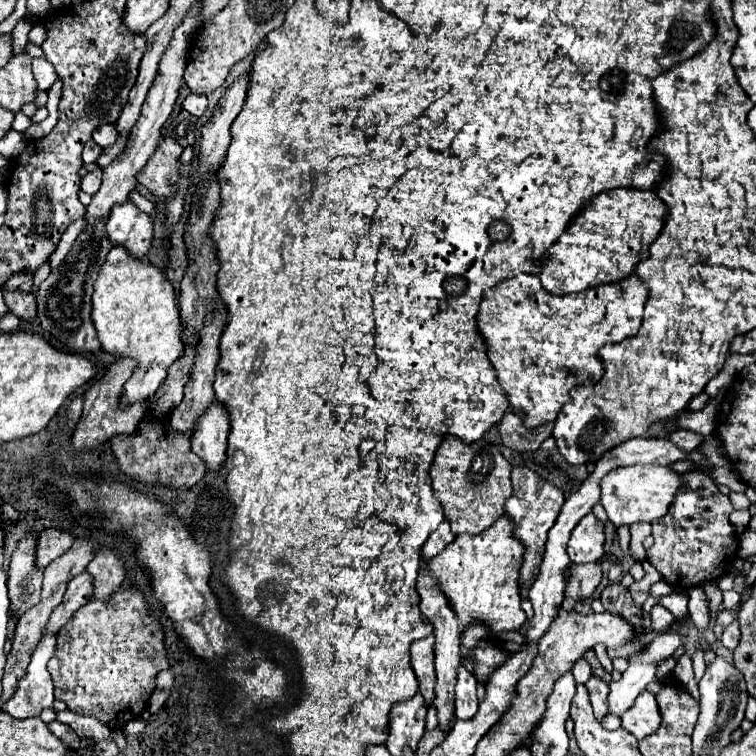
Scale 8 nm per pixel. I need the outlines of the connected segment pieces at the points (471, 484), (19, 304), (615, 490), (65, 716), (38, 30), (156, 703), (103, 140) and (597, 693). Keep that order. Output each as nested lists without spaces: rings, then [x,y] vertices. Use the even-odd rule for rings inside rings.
[[[448,433],[436,451],[428,473],[434,495],[442,503],[444,517],[452,525],[454,535],[478,535],[488,529],[504,513],[504,501],[512,495],[512,465],[502,457],[498,445],[494,445],[488,437],[466,445],[456,435]]]
[[[4,291],[4,301],[12,313],[24,321],[34,321],[36,317],[36,297],[24,291]]]
[[[662,465],[618,467],[618,469],[612,469],[600,481],[600,489],[602,489],[600,503],[604,505],[608,519],[612,521],[612,525],[616,529],[622,527],[622,525],[630,527],[638,521],[654,523],[668,513],[668,507],[674,501],[676,491],[682,489],[682,487],[684,487],[684,479],[680,477],[680,473],[676,473],[670,467],[662,467]]]
[[[60,711],[56,719],[70,725],[80,739],[86,739],[86,737],[92,737],[94,741],[110,739],[110,729],[104,727],[92,715],[82,715],[82,713],[74,713],[74,711]]]
[[[36,23],[32,25],[32,29],[28,33],[28,41],[41,46],[46,38],[46,30],[42,24]]]
[[[156,689],[154,693],[152,693],[152,697],[150,697],[150,707],[148,707],[148,711],[150,713],[156,713],[162,705],[164,705],[164,701],[166,701],[166,697],[168,697],[168,691],[160,691],[160,689]]]
[[[108,123],[108,125],[100,125],[100,129],[96,129],[96,133],[92,133],[92,139],[94,139],[100,147],[114,145],[116,139],[118,139],[116,127],[114,127],[112,123]]]
[[[592,675],[588,679],[588,683],[586,683],[586,689],[590,693],[590,703],[594,707],[596,719],[604,721],[604,717],[608,715],[608,693],[610,693],[608,685],[602,679],[598,679],[598,677]]]

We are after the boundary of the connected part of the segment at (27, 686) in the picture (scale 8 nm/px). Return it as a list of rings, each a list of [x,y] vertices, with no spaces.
[[[44,637],[40,647],[32,653],[26,675],[18,681],[14,695],[6,701],[4,711],[14,719],[40,717],[44,709],[54,709],[54,685],[46,669],[48,659],[56,649],[56,637]]]

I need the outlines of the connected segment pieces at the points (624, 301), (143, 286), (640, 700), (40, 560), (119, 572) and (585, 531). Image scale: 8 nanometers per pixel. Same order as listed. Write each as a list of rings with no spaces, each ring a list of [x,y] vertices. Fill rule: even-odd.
[[[522,273],[522,275],[516,275],[516,277],[512,277],[512,279],[502,281],[496,289],[492,289],[492,291],[488,293],[488,297],[484,297],[484,305],[480,307],[480,317],[478,317],[478,321],[480,321],[482,337],[484,337],[486,343],[488,343],[488,357],[490,357],[490,361],[492,361],[494,369],[496,369],[500,387],[506,391],[508,399],[510,399],[510,409],[512,409],[516,415],[522,417],[524,425],[528,425],[528,427],[538,427],[538,425],[544,425],[544,423],[548,423],[548,421],[556,421],[556,417],[558,417],[564,401],[568,399],[568,393],[570,393],[572,387],[576,387],[576,385],[596,385],[596,383],[602,379],[602,375],[604,375],[604,365],[602,365],[602,359],[600,359],[600,349],[604,347],[604,321],[636,321],[636,329],[640,329],[640,325],[642,325],[642,311],[644,311],[646,299],[648,299],[648,291],[650,291],[650,287],[644,285],[644,281],[642,281],[636,273],[632,273],[630,277],[620,279],[620,281],[614,281],[614,283],[604,283],[604,285],[598,285],[598,287],[588,289],[588,291],[582,291],[582,293],[568,293],[568,295],[558,297],[558,295],[550,295],[550,293],[540,285],[540,279],[538,279],[536,275],[524,275],[524,273]]]
[[[122,245],[112,247],[94,283],[92,321],[104,351],[138,361],[138,369],[124,385],[124,403],[152,397],[166,381],[170,365],[184,351],[184,325],[176,305],[176,291],[164,271],[132,257]]]
[[[642,691],[636,697],[634,705],[626,713],[622,713],[622,727],[630,731],[636,739],[656,733],[660,725],[662,725],[662,715],[656,697],[650,691]]]
[[[46,529],[36,541],[36,567],[44,571],[54,559],[72,547],[72,535],[58,529]]]
[[[100,551],[90,565],[86,567],[86,571],[92,575],[92,583],[94,583],[94,599],[98,601],[108,601],[118,587],[124,581],[124,563],[116,557],[114,551]]]
[[[588,513],[572,531],[566,553],[570,563],[594,563],[604,555],[604,525]]]

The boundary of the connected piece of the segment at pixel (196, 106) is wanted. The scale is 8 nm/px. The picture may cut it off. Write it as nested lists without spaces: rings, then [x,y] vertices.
[[[190,93],[186,99],[184,99],[184,105],[182,105],[188,113],[192,113],[194,117],[200,117],[204,111],[206,111],[206,107],[208,107],[208,99],[206,99],[206,95],[194,95],[194,93]]]

